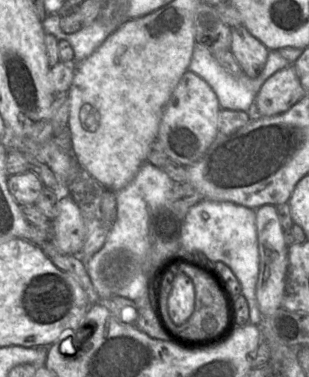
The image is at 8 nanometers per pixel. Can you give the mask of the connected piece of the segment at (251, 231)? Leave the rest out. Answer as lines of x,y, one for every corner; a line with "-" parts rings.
202,200
187,212
181,231
180,249
175,253
200,252
212,263
228,265
242,287
242,295
249,306
249,322
258,325
263,318
256,298
256,283
259,274
255,211
232,202

